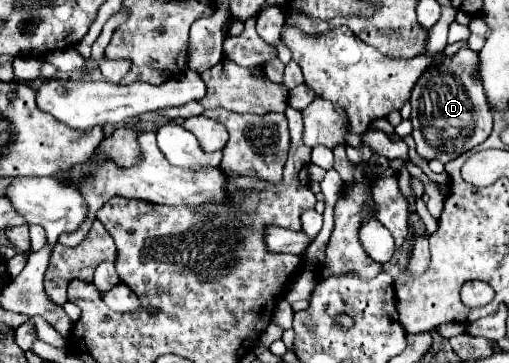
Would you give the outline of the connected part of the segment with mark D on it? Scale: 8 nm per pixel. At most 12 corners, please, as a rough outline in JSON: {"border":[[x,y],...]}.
{"border":[[461,47],[411,93],[417,153],[449,163],[493,115]]}

